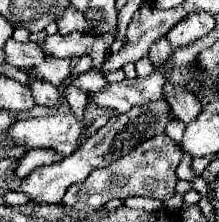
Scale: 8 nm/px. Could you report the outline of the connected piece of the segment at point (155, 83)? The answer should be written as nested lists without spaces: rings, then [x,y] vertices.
[[[152,72],[146,78],[134,78],[134,80],[122,80],[118,84],[110,84],[104,92],[92,94],[90,98],[104,106],[112,108],[116,112],[128,112],[134,106],[144,106],[156,100],[164,100],[164,86],[166,80],[160,72]]]

